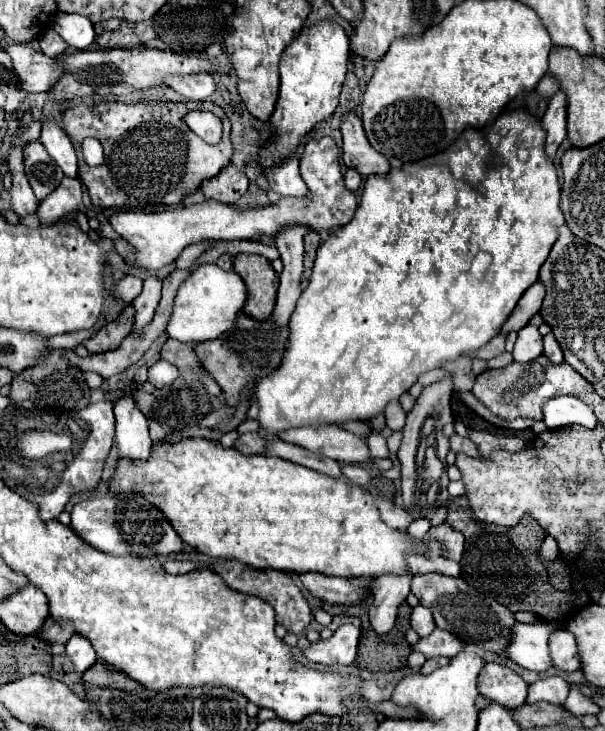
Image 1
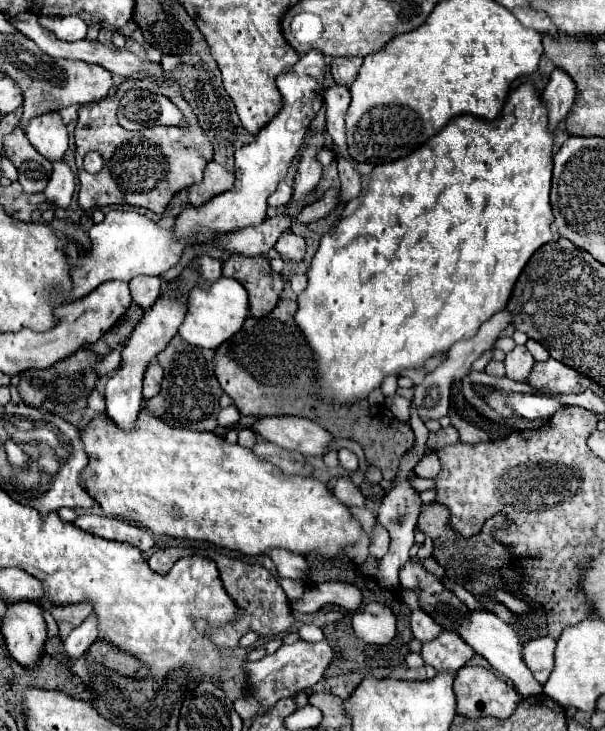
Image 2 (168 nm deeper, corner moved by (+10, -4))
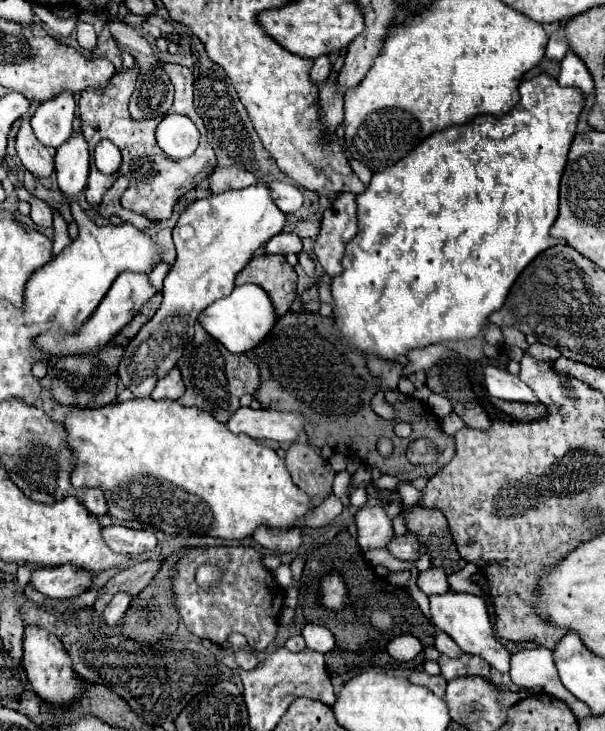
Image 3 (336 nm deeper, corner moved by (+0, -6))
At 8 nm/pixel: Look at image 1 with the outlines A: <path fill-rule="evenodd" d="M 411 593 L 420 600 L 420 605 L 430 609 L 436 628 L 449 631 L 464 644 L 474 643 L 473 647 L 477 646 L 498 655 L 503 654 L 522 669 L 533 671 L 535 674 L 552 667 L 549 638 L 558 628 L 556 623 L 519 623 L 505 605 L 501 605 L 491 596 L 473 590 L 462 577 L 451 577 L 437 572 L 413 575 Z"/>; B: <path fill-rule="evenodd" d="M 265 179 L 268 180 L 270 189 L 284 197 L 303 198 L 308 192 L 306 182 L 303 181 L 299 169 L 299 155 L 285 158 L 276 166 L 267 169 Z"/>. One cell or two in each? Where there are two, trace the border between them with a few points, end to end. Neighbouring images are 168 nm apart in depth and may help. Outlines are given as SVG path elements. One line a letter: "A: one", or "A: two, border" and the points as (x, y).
A: two, border (516, 621), (510, 627), (510, 634), (507, 645), (502, 651), (503, 653)
B: one

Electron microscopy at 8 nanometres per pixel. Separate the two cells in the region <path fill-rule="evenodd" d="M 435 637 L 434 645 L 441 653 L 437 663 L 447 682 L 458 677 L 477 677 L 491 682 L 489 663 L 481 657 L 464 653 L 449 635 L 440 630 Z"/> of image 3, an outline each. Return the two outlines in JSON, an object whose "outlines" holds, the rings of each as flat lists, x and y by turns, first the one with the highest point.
{"outlines":[[[438,630,438,634,435,637,434,645,441,655,447,655,448,658,460,658,463,651,460,650,460,647,449,635,445,635,442,631]],[[462,652,460,658,448,658,447,655,440,654,437,663,442,677,447,682,458,677,477,677,484,679,485,682,491,682,489,663,485,663,484,659,476,655]]]}

